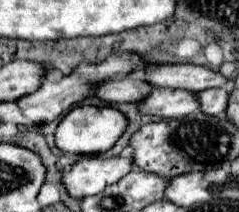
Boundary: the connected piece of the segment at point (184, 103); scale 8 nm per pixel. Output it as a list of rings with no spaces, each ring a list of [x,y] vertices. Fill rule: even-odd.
[[[155,87],[141,103],[137,103],[141,115],[159,119],[177,119],[197,111],[197,99],[191,91],[173,91],[169,87]]]

